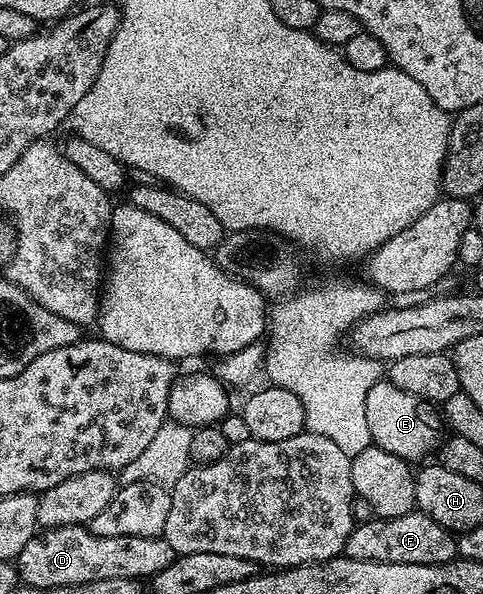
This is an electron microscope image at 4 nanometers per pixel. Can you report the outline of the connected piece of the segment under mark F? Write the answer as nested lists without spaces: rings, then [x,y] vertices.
[[[418,509],[405,513],[405,517],[367,517],[367,520],[356,522],[354,529],[349,533],[345,541],[343,555],[348,559],[357,561],[377,561],[385,565],[441,565],[442,563],[454,563],[459,553],[458,538],[449,529],[437,525],[433,517],[429,517]]]

